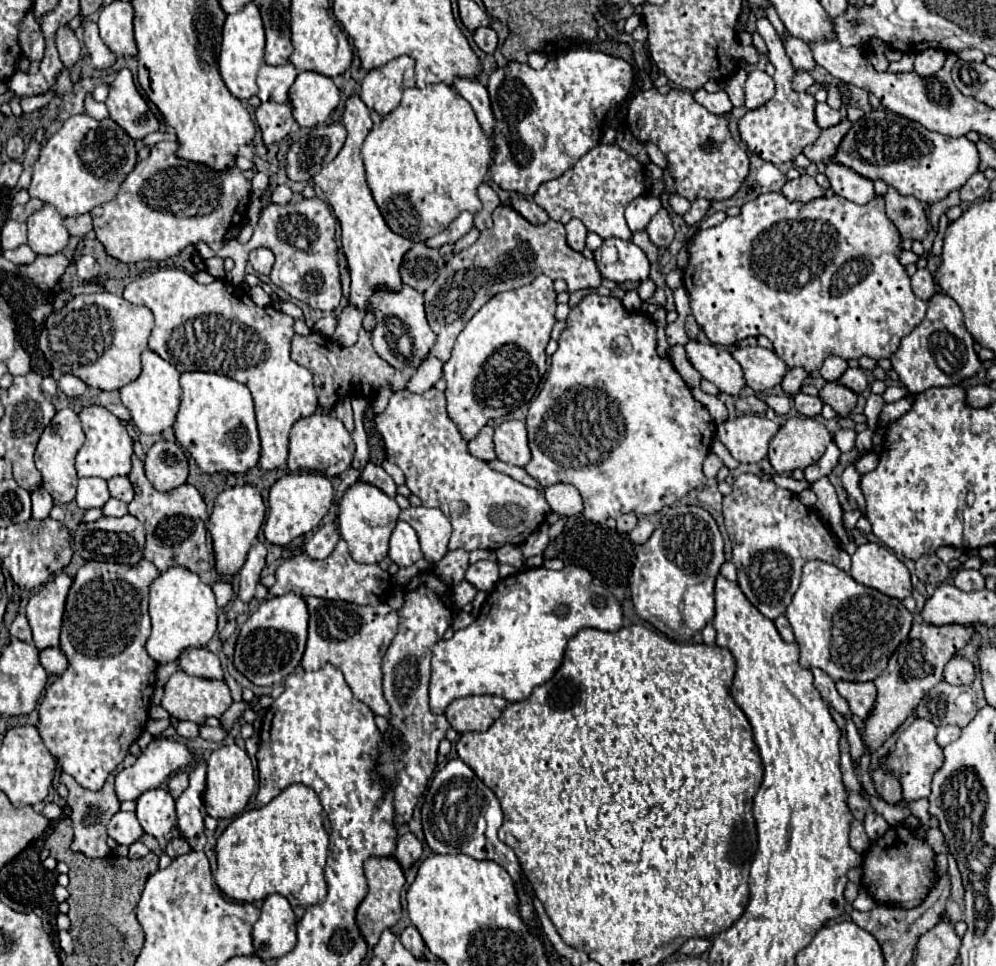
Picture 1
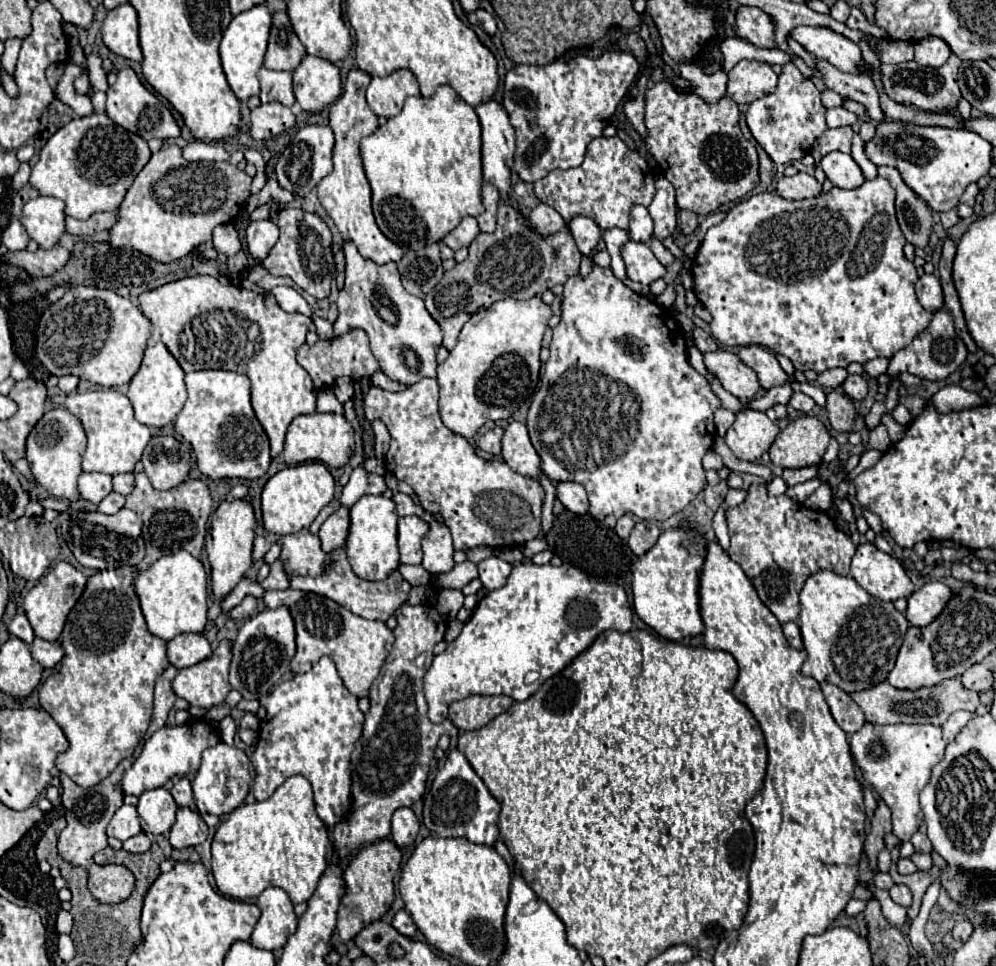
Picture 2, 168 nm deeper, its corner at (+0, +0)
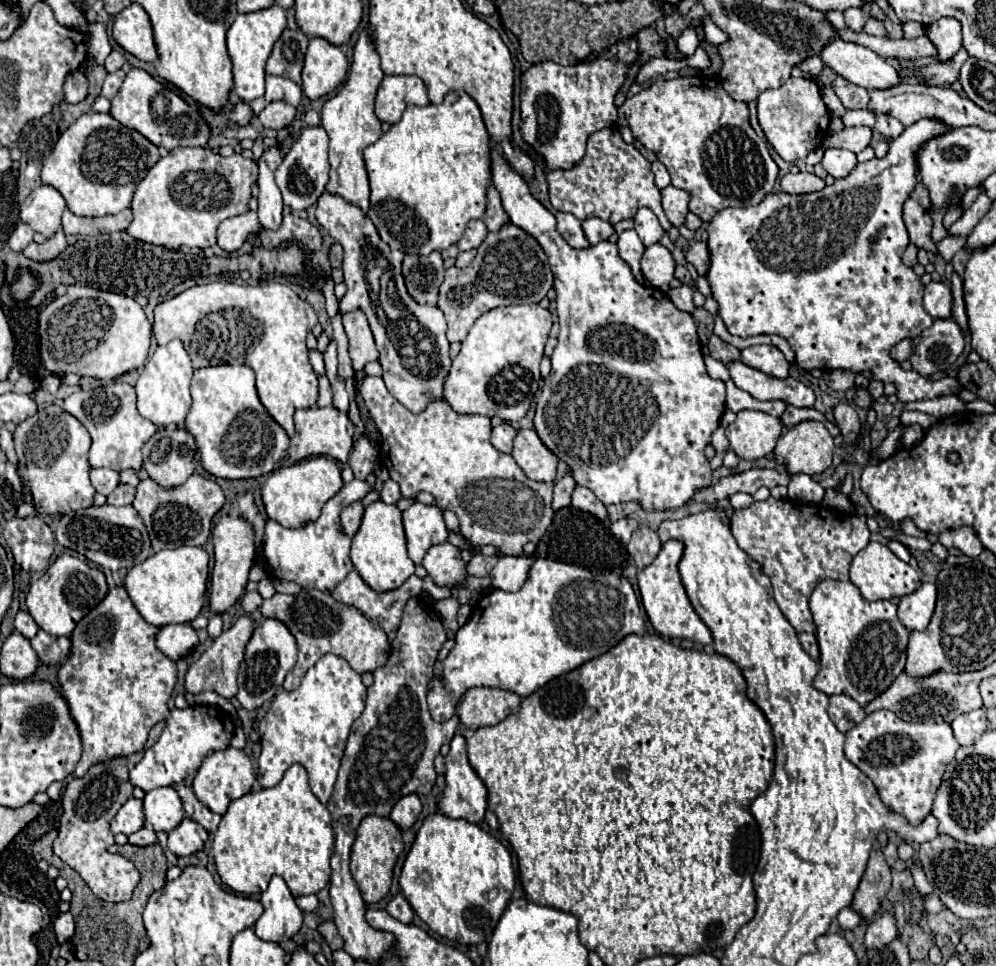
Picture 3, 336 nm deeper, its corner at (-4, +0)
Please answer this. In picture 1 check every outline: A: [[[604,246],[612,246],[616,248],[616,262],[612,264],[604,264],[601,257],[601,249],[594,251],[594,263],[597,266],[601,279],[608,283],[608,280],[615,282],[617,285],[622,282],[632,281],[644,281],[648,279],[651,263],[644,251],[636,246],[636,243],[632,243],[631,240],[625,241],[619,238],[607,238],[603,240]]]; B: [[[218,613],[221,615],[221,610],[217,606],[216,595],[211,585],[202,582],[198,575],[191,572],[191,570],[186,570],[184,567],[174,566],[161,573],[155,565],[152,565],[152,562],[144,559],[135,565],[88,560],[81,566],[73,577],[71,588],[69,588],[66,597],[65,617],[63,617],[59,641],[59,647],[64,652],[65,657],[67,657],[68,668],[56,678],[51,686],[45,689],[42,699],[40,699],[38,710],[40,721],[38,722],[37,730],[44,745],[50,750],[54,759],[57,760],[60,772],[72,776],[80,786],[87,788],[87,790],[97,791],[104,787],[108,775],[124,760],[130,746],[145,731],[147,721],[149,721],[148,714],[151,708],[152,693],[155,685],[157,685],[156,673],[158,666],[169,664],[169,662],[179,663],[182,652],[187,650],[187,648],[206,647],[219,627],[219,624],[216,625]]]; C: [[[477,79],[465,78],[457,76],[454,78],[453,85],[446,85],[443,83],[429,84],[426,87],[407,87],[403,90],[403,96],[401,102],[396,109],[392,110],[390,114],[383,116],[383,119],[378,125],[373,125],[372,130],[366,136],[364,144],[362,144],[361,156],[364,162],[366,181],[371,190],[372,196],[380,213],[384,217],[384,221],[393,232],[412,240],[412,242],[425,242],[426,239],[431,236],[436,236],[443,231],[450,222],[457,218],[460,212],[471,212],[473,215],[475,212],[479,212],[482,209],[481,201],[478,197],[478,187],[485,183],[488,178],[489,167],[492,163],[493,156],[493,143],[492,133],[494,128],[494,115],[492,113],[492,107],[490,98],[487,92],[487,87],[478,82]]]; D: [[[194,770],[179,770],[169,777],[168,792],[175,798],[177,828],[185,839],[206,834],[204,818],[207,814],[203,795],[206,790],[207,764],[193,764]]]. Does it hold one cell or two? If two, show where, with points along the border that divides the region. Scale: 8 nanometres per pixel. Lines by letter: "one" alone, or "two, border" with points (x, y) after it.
A: one
B: two, border (161, 573), (149, 585), (148, 614), (150, 633), (144, 645), (147, 653), (159, 664)
C: two, border (453, 85), (453, 88), (472, 108), (481, 129), (490, 137)
D: two, border (188, 770), (187, 785), (175, 799)

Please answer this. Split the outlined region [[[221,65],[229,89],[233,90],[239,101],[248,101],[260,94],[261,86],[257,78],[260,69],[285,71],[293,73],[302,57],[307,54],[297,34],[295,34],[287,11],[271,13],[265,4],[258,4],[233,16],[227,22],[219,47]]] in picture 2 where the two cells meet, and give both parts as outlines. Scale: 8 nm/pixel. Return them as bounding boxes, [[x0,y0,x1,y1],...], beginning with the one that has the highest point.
[[219,4,272,101],[263,11,306,73]]

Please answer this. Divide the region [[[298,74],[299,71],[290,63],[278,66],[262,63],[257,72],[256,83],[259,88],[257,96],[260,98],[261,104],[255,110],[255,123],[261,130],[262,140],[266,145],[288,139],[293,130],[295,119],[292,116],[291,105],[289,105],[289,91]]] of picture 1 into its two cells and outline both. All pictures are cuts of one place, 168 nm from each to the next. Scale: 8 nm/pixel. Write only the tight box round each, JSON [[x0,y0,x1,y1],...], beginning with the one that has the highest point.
[[256,63,299,103],[255,103,295,145]]

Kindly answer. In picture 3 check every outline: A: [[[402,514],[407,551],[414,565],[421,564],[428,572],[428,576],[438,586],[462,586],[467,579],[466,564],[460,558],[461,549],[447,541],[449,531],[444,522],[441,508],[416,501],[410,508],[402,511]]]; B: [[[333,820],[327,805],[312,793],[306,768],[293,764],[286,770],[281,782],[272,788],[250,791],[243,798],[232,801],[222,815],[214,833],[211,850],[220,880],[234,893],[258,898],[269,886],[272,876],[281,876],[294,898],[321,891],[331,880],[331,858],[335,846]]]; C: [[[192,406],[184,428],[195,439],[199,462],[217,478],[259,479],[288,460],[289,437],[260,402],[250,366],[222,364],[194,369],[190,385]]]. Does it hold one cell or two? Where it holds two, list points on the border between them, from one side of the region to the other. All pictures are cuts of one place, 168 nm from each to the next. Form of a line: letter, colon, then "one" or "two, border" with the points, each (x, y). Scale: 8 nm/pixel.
A: two, border (447, 541), (434, 544), (424, 554), (421, 564)
B: one
C: one

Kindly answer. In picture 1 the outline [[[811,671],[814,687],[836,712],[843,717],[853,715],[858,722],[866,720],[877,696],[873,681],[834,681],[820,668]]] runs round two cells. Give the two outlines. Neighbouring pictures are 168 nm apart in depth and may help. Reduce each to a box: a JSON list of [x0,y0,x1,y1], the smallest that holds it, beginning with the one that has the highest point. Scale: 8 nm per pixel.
[[811,668,851,717],[835,681,877,722]]

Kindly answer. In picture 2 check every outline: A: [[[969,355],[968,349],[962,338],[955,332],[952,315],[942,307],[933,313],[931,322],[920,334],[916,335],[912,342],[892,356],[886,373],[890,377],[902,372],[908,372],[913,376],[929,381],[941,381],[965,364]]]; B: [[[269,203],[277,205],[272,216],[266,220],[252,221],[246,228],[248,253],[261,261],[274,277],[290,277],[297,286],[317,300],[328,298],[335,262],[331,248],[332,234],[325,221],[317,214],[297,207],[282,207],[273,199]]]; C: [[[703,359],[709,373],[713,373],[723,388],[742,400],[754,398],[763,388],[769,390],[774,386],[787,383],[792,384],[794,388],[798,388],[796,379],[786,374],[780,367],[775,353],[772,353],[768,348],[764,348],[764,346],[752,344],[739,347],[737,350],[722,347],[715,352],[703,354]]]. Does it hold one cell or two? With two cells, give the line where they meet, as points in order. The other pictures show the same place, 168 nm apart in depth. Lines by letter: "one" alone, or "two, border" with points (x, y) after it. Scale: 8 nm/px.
A: one
B: two, border (281, 206), (274, 219), (279, 231), (278, 237), (262, 262)
C: two, border (736, 350), (736, 355), (756, 374), (762, 388)

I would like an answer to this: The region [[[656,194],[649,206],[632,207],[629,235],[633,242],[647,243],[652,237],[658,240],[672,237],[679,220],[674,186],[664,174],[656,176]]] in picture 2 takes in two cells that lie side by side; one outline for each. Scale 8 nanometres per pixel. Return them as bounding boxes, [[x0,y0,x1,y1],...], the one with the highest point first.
[[648,174,679,240],[629,206,653,243]]

